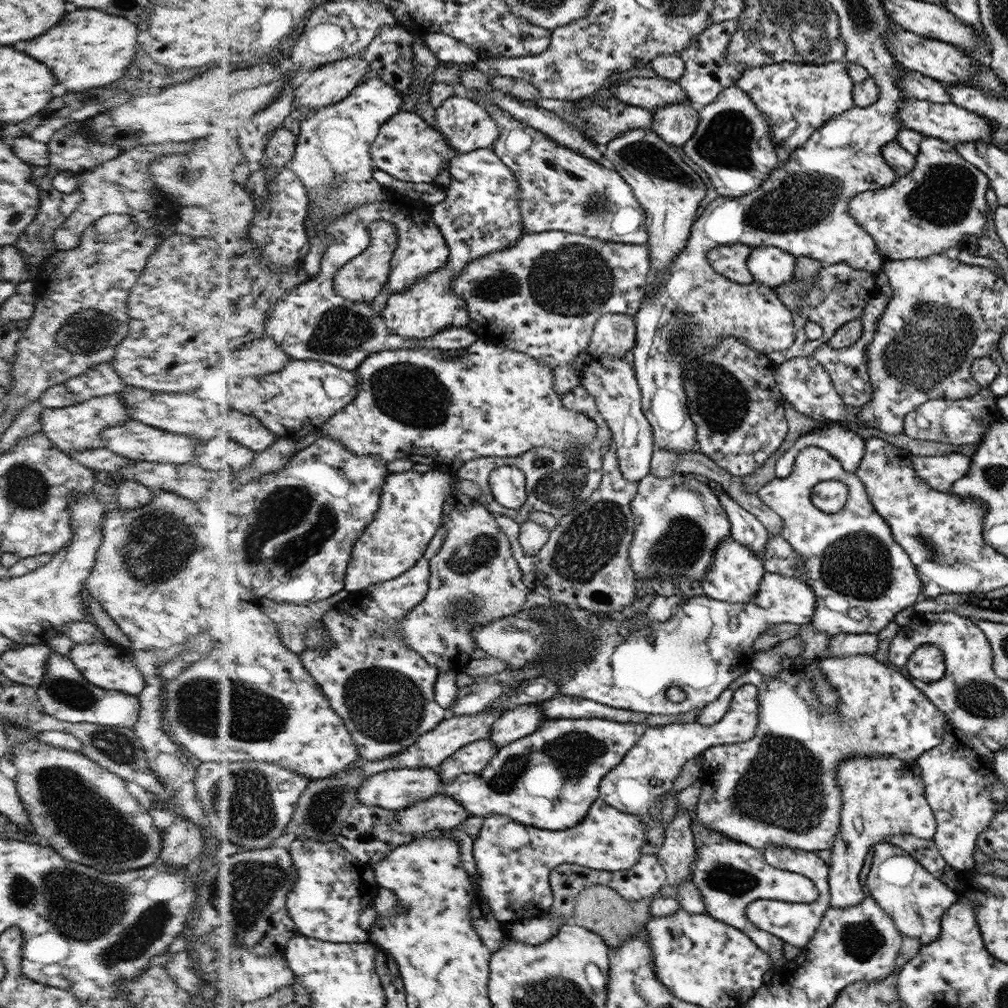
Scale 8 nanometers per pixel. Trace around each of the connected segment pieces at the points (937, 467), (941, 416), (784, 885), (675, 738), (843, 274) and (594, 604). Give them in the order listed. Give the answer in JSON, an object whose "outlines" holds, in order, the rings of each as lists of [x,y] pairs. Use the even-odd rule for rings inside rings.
{"outlines":[[[[950,453],[941,456],[914,455],[915,469],[919,478],[930,488],[948,493],[951,485],[971,470],[972,456]]],[[[984,390],[984,392],[980,392],[980,396],[974,396],[974,398],[929,399],[927,403],[922,403],[915,408],[915,411],[906,416],[903,433],[910,438],[916,438],[916,440],[934,440],[934,442],[943,442],[952,444],[952,446],[977,444],[990,431],[991,422],[1004,418],[996,407],[997,398],[995,393]]],[[[696,816],[691,822],[691,829],[696,843],[696,861],[691,869],[690,879],[698,884],[706,901],[708,914],[716,920],[726,921],[736,928],[742,929],[764,952],[767,952],[779,966],[789,960],[784,956],[783,946],[786,941],[758,928],[750,923],[747,908],[750,903],[760,899],[791,901],[792,903],[808,904],[819,898],[819,889],[806,876],[784,869],[774,868],[758,849],[748,844],[729,839],[725,834],[709,831],[709,828]]],[[[744,685],[734,692],[730,711],[714,725],[670,724],[660,727],[646,727],[640,744],[628,752],[628,760],[614,768],[599,784],[599,798],[622,812],[650,818],[650,810],[663,796],[668,794],[684,764],[701,757],[705,750],[719,745],[737,745],[752,740],[759,720],[758,689],[754,685]]],[[[834,264],[832,266],[823,266],[822,270],[808,278],[808,280],[795,280],[795,277],[790,281],[782,283],[778,287],[771,288],[778,295],[778,299],[784,303],[784,306],[790,310],[792,314],[792,323],[794,323],[795,341],[790,348],[783,351],[767,353],[767,357],[775,362],[776,365],[786,363],[787,360],[796,357],[810,357],[820,348],[826,345],[829,338],[834,336],[834,333],[847,322],[860,318],[866,304],[877,297],[880,292],[876,288],[875,274],[869,273],[866,270],[858,270],[848,266],[848,264]],[[813,285],[820,285],[824,294],[824,301],[816,307],[802,307],[800,300],[804,298],[804,294]],[[808,322],[817,322],[823,328],[823,334],[816,340],[811,340],[804,333],[804,326]]],[[[612,443],[603,458],[603,472],[598,488],[581,504],[576,504],[566,516],[559,518],[558,524],[551,529],[547,544],[532,556],[523,552],[518,543],[519,524],[512,517],[495,515],[499,528],[507,533],[511,541],[514,557],[522,569],[524,581],[529,592],[539,598],[547,599],[554,604],[569,605],[573,609],[588,609],[593,613],[603,612],[606,615],[620,612],[624,606],[630,606],[636,600],[636,586],[634,586],[634,572],[630,559],[630,548],[632,534],[634,532],[634,521],[630,512],[630,500],[634,498],[636,483],[629,481],[622,473],[619,464],[616,446]]]]}

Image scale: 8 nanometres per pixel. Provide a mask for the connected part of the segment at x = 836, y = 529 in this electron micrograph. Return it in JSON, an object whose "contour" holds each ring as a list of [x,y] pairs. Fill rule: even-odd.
{"contour":[[[818,447],[804,448],[795,460],[791,475],[771,480],[757,495],[782,518],[783,525],[779,534],[790,543],[793,552],[803,558],[802,581],[807,582],[818,597],[814,620],[810,622],[814,624],[815,630],[835,635],[878,634],[900,611],[913,607],[921,598],[922,583],[916,574],[916,567],[902,545],[894,540],[888,523],[875,512],[863,481],[855,472],[848,472],[827,450]],[[825,480],[841,480],[849,488],[846,504],[838,513],[822,512],[812,504],[813,486]]]}

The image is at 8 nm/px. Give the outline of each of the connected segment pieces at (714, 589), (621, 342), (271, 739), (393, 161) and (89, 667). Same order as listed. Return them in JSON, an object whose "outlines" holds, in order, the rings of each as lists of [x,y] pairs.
{"outlines":[[[[732,538],[724,539],[715,550],[717,551],[711,570],[700,583],[705,595],[724,602],[750,603],[758,595],[763,576],[766,574],[763,561],[747,545]]],[[[626,314],[603,315],[595,324],[594,334],[587,347],[588,355],[614,355],[625,358],[628,350],[634,350],[637,342],[636,320]]],[[[244,603],[238,608],[231,609],[228,613],[217,614],[212,626],[214,628],[210,628],[210,636],[214,641],[209,656],[190,664],[180,673],[180,676],[173,678],[166,684],[168,706],[164,712],[164,720],[168,720],[168,734],[178,746],[184,746],[184,750],[188,750],[188,755],[195,762],[266,761],[282,765],[288,770],[300,774],[300,776],[306,776],[308,780],[318,781],[332,778],[346,772],[346,770],[352,770],[351,768],[355,767],[360,760],[364,760],[364,756],[359,746],[356,745],[351,730],[347,728],[344,718],[336,713],[322,685],[304,664],[302,655],[288,648],[281,636],[279,624],[271,616],[268,616],[262,607]]],[[[400,111],[388,122],[379,138],[373,144],[373,157],[378,169],[385,170],[388,174],[406,182],[434,183],[444,169],[451,167],[451,160],[459,155],[459,150],[451,146],[451,141],[438,128],[434,128],[429,122],[416,111]]],[[[96,641],[92,644],[74,643],[68,656],[84,678],[100,688],[138,695],[146,686],[144,675],[134,662],[133,651],[128,647],[120,647],[110,641]]]]}

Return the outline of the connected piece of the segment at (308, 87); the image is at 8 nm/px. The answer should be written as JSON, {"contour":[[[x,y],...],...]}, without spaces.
{"contour":[[[361,54],[328,63],[306,75],[297,90],[295,108],[320,110],[346,100],[370,72],[370,61]]]}

